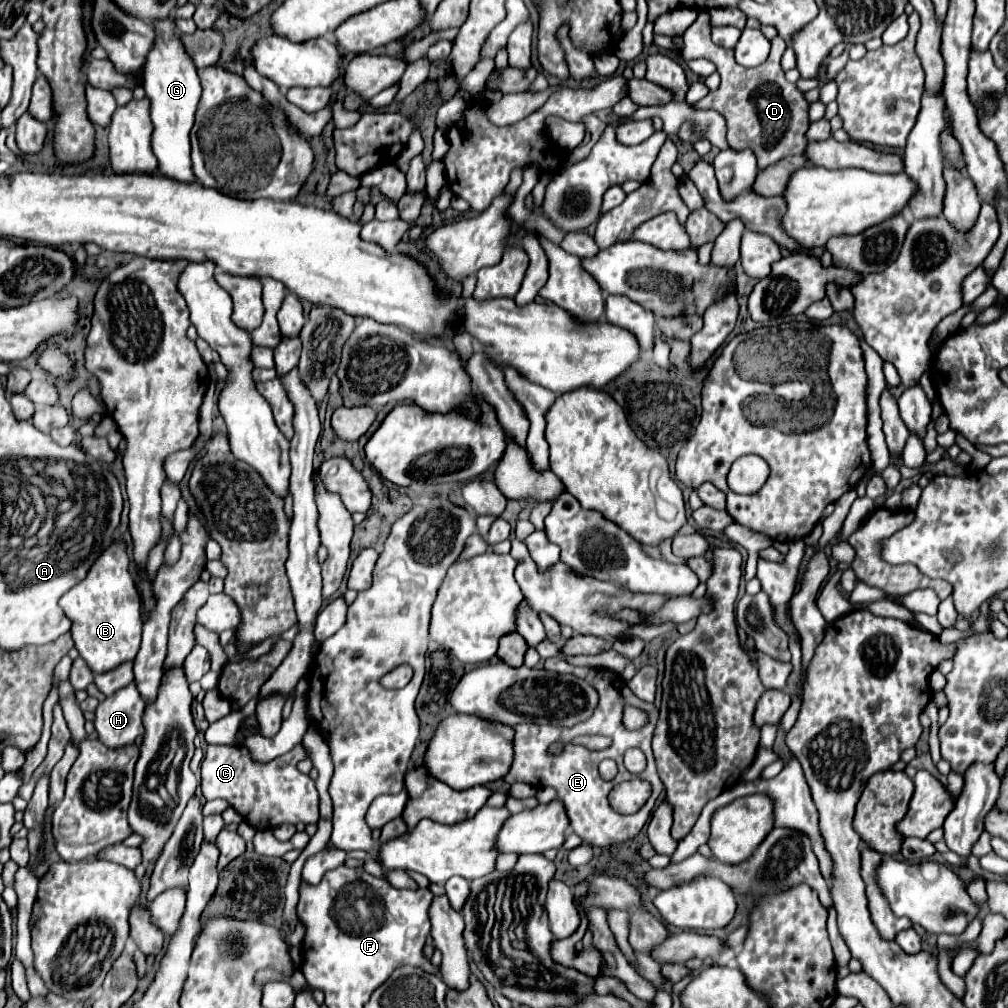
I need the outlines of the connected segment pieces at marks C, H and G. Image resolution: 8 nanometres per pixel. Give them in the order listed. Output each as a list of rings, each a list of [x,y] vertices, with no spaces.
[[[207,745],[201,761],[201,791],[209,799],[225,799],[251,827],[273,829],[283,823],[317,823],[319,793],[313,779],[297,769],[297,763],[307,759],[303,745],[273,761],[253,761],[245,745]]]
[[[135,683],[121,687],[115,695],[99,703],[95,711],[95,729],[99,739],[107,747],[121,747],[143,735],[143,715],[145,701],[139,695]]]
[[[171,19],[153,23],[159,31],[155,47],[147,55],[145,73],[143,73],[143,87],[147,99],[151,101],[151,121],[153,121],[153,151],[159,161],[159,173],[167,175],[169,179],[181,183],[195,183],[195,175],[191,171],[191,145],[189,145],[189,131],[195,121],[197,103],[201,97],[201,83],[197,77],[197,69],[189,55],[183,51],[183,43],[179,41],[179,31]]]

